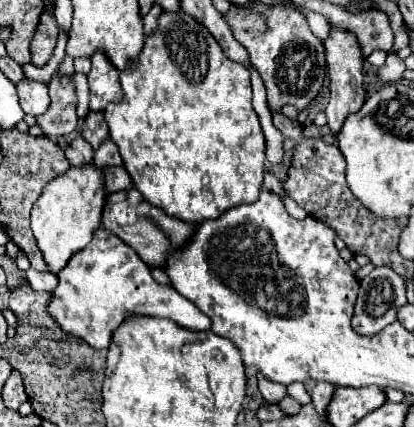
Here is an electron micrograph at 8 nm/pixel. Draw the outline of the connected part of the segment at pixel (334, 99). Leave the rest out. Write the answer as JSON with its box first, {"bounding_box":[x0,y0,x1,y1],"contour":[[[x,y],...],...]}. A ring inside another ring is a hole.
{"bounding_box":[325,29,365,135],"contour":[[[331,29],[331,35],[325,41],[325,51],[327,51],[327,63],[329,63],[329,75],[331,75],[331,81],[329,81],[331,99],[329,99],[329,105],[325,109],[325,115],[327,115],[327,123],[331,127],[331,133],[337,135],[341,131],[347,115],[359,111],[365,103],[363,75],[361,75],[363,55],[361,55],[361,49],[359,49],[355,35],[341,31],[341,29]]]}

